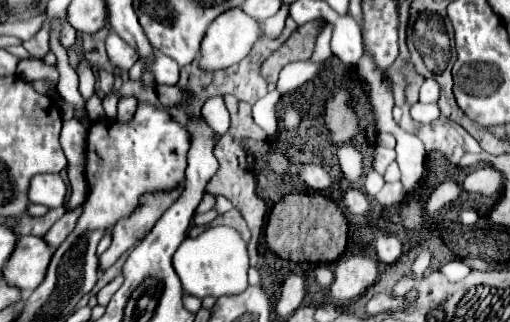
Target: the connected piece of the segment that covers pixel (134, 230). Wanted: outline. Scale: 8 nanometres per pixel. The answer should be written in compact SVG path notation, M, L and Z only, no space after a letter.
M178 184L178 188L174 188L172 192L150 192L140 196L136 210L130 216L118 220L118 224L112 228L112 244L104 252L104 256L100 256L100 266L104 270L110 268L128 248L140 242L182 192L184 184Z

